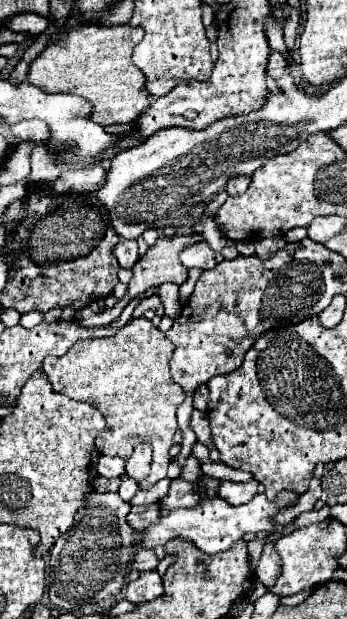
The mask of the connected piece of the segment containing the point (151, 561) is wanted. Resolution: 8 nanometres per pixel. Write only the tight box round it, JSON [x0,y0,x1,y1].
[132,548,158,572]

